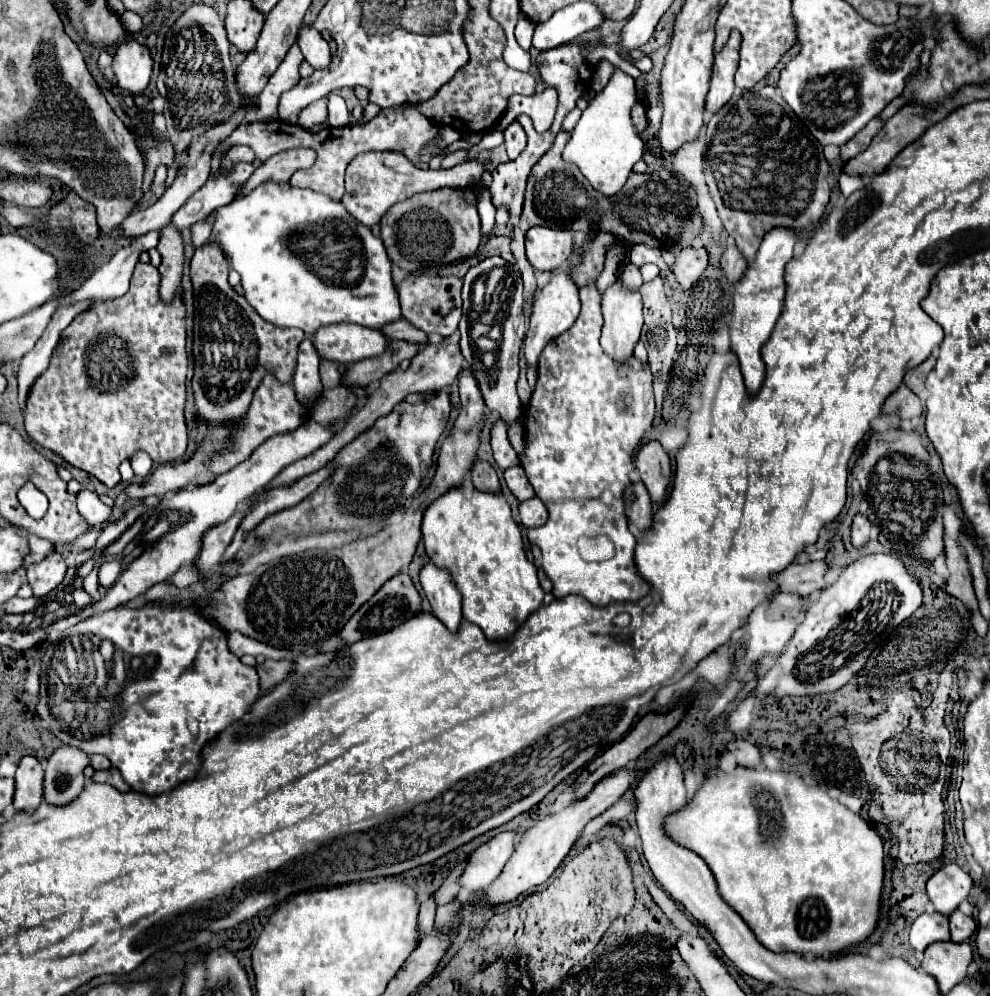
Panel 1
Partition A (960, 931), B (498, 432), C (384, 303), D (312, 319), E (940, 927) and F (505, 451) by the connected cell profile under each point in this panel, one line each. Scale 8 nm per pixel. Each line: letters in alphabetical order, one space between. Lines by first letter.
A
B F
C D
E

